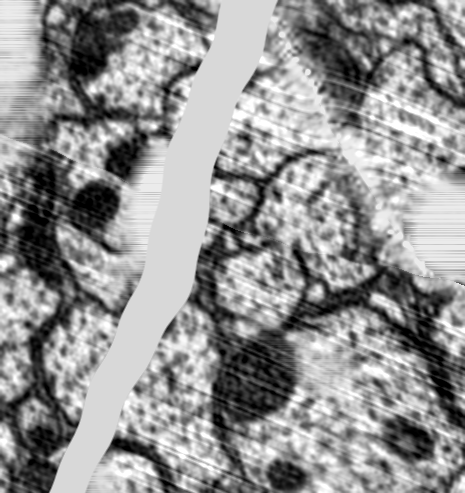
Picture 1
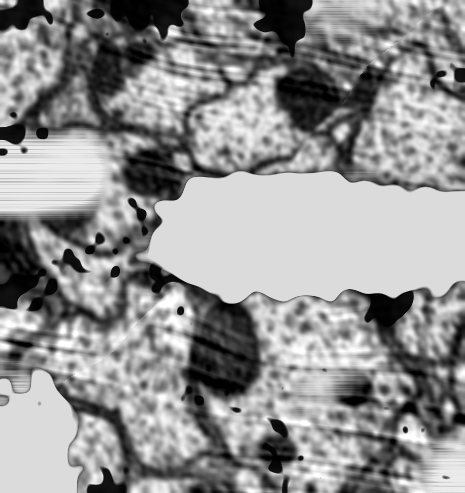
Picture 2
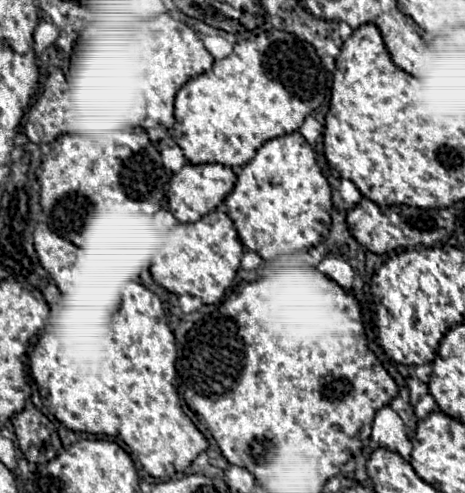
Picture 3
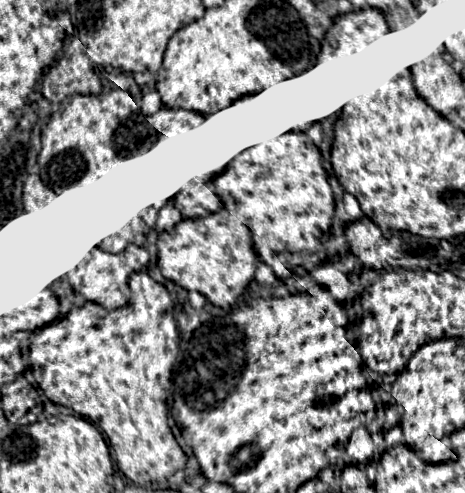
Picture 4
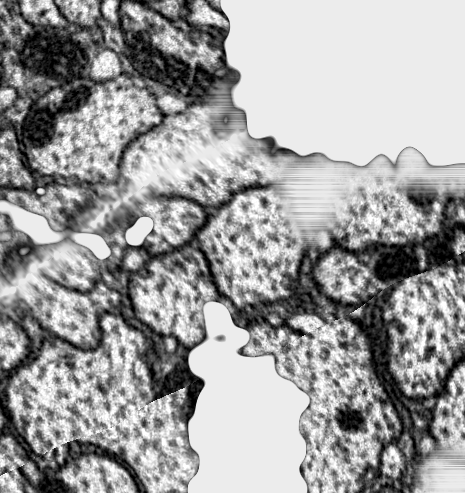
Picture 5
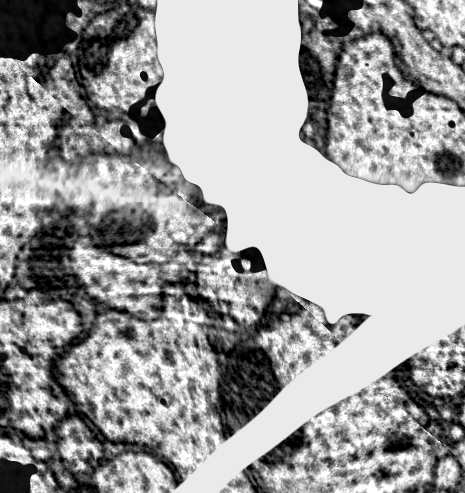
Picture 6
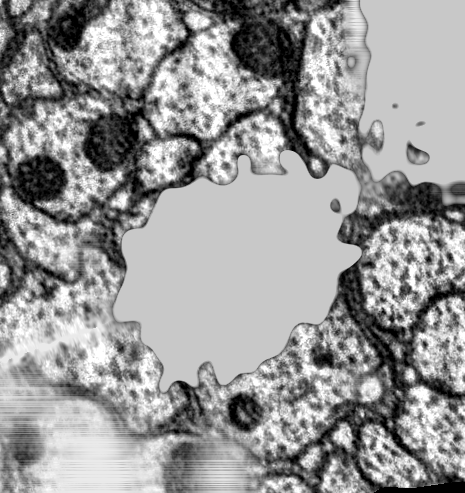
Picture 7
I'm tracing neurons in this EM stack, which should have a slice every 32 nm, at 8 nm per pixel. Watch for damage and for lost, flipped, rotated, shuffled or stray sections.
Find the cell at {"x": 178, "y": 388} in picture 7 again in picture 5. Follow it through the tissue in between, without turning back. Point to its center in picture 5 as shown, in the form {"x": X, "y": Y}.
{"x": 90, "y": 413}

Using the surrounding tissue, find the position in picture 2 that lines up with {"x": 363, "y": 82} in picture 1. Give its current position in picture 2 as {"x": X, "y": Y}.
{"x": 376, "y": 82}

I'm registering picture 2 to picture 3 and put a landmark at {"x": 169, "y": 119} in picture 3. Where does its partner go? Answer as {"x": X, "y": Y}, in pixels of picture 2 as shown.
{"x": 181, "y": 130}

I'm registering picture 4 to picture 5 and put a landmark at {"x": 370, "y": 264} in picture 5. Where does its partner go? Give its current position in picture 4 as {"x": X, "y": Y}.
{"x": 394, "y": 242}

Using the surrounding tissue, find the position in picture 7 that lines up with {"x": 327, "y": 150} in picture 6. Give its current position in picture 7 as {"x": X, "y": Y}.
{"x": 295, "y": 126}

